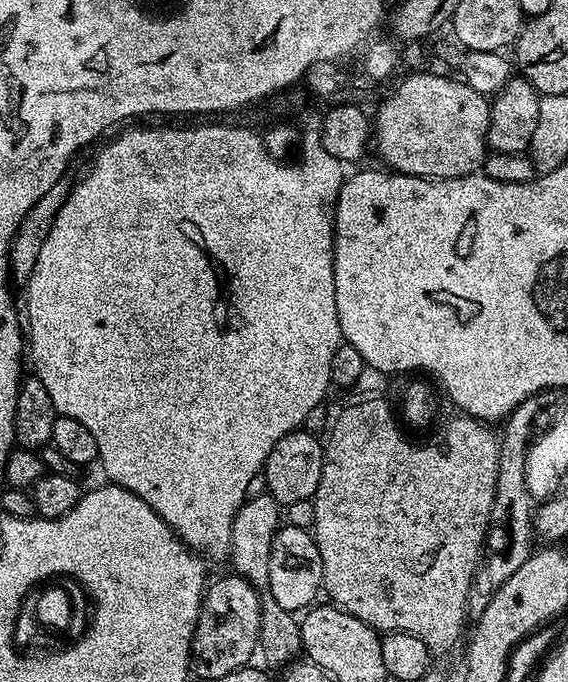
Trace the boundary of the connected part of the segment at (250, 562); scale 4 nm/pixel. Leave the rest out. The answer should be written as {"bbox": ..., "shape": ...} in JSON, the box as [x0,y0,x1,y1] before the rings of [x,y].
{"bbox":[226,495,302,666],"shape":[[[249,495],[234,514],[234,526],[230,526],[230,542],[226,556],[227,559],[232,559],[231,571],[248,582],[260,599],[259,655],[264,655],[264,660],[268,664],[287,666],[301,655],[302,649],[299,619],[293,613],[282,610],[282,606],[274,602],[270,590],[270,546],[272,539],[276,537],[276,531],[282,526],[280,512],[282,512],[282,505],[273,496]]]}

